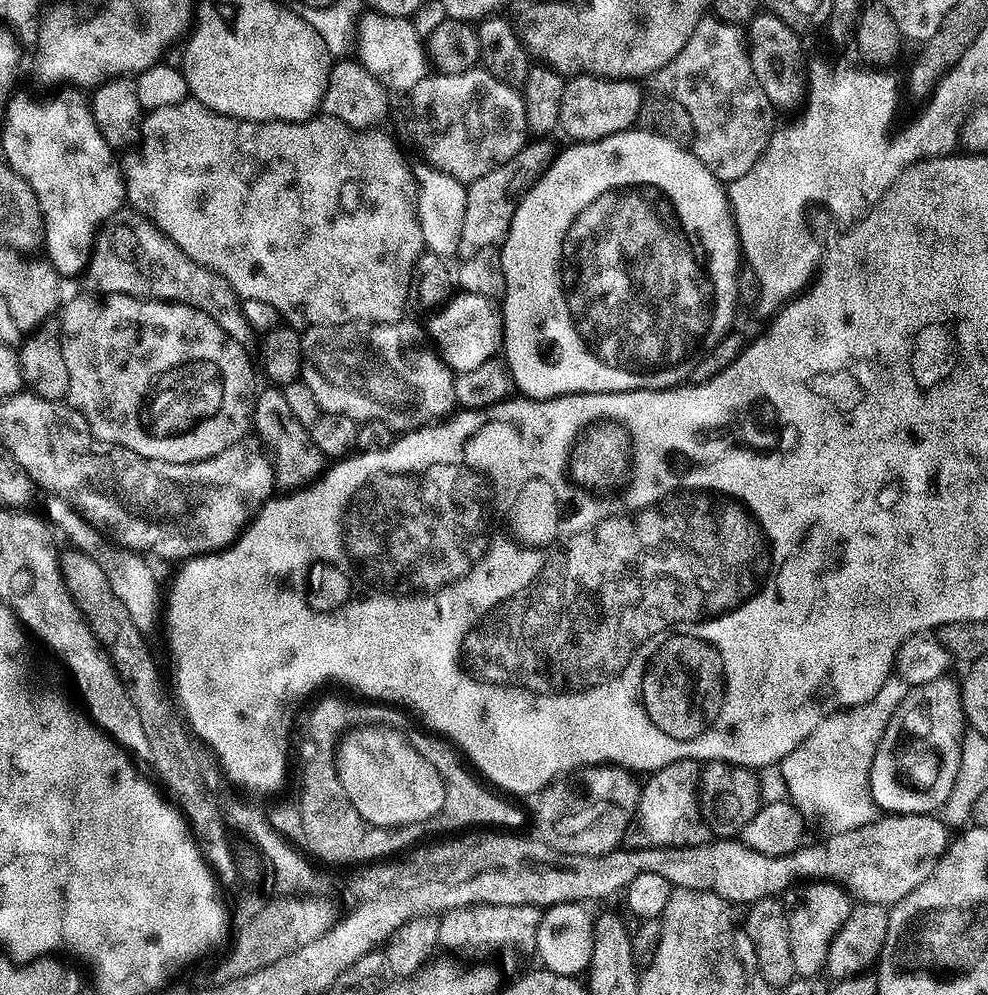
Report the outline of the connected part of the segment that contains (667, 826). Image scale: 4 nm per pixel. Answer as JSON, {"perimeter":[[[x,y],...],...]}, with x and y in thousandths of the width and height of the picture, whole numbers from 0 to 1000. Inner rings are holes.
{"perimeter":[[[687,764],[670,770],[651,785],[642,821],[642,840],[653,852],[704,852],[718,847],[717,827],[709,812],[710,765]]]}

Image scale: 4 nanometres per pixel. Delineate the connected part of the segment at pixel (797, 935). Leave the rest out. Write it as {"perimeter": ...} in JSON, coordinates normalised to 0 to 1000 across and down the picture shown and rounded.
{"perimeter":[[[834,882],[811,887],[805,896],[802,909],[800,905],[797,910],[800,959],[804,962],[807,981],[830,981],[835,976],[834,968],[840,947],[844,947],[844,939],[852,935],[852,927],[860,923],[864,905],[856,893]]]}

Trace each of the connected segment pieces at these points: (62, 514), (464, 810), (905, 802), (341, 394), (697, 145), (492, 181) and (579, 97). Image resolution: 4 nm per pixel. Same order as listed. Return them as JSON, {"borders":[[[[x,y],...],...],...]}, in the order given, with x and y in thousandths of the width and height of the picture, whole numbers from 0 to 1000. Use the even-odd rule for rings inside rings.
{"borders":[[[[50,497],[47,503],[44,518],[47,520],[48,526],[60,538],[62,535],[69,542],[68,546],[72,550],[83,553],[83,557],[91,557],[91,561],[95,561],[95,565],[99,565],[99,569],[103,569],[103,574],[107,576],[115,598],[123,604],[123,609],[128,609],[128,617],[132,617],[132,625],[136,625],[136,629],[140,629],[142,635],[153,636],[153,631],[160,627],[160,622],[164,617],[164,587],[148,570],[145,558],[135,555],[133,551],[127,551],[124,547],[110,541],[98,528],[63,499]]],[[[431,740],[418,741],[416,748],[429,759],[437,760],[438,768],[444,774],[444,780],[448,782],[448,790],[451,794],[451,806],[449,807],[450,821],[457,828],[462,828],[468,834],[476,834],[478,830],[500,830],[502,834],[526,834],[530,828],[533,829],[534,820],[522,810],[502,800],[489,787],[484,788],[485,783],[471,770],[471,772],[457,760],[451,760],[445,756],[441,757],[443,750],[437,743]]],[[[963,678],[954,679],[945,685],[937,685],[920,690],[913,710],[905,714],[881,774],[881,794],[892,817],[905,820],[938,820],[950,817],[955,807],[965,803],[970,782],[970,770],[974,762],[974,742],[978,731],[976,701],[971,686],[964,684]]],[[[413,325],[335,326],[307,331],[304,381],[318,396],[325,415],[350,416],[361,424],[391,424],[408,436],[440,426],[463,409],[457,371],[450,369],[440,353],[420,350],[425,334]]],[[[710,21],[694,46],[662,77],[663,91],[694,111],[700,124],[699,152],[730,183],[751,179],[767,163],[783,132],[783,110],[759,70],[751,32],[746,25]]],[[[539,140],[528,151],[524,151],[524,155],[516,159],[516,163],[508,163],[508,167],[496,171],[496,175],[488,175],[488,179],[473,186],[472,219],[468,219],[468,239],[464,243],[466,261],[472,261],[493,249],[509,246],[527,199],[540,188],[548,175],[565,156],[565,149],[555,141],[558,140]]],[[[580,76],[569,90],[566,128],[583,143],[608,141],[635,133],[649,120],[654,99],[643,80],[614,80],[608,76]]]]}

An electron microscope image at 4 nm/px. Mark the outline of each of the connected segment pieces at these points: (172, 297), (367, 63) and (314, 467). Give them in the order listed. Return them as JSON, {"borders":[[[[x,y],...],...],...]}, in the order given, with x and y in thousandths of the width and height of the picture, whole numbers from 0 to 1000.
{"borders":[[[[122,211],[97,234],[87,278],[94,294],[141,297],[144,302],[168,302],[187,306],[221,324],[233,340],[247,344],[253,331],[244,316],[244,303],[225,278],[200,267],[184,255],[158,226],[137,211]]],[[[384,14],[376,15],[374,18],[366,28],[365,38],[364,35],[362,38],[364,65],[374,70],[374,74],[379,74],[379,78],[383,78],[383,82],[388,84],[394,93],[412,94],[434,75],[435,56],[434,53],[433,56],[429,53],[430,41],[420,32],[416,19]]],[[[279,388],[268,391],[268,394],[266,391],[259,399],[259,407],[255,413],[255,430],[268,448],[266,451],[275,465],[280,487],[287,492],[311,489],[327,475],[330,459],[319,448],[313,431],[308,430],[302,420],[298,420],[286,393]]]]}

